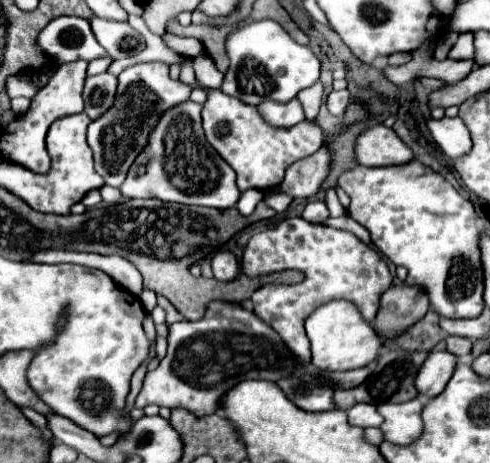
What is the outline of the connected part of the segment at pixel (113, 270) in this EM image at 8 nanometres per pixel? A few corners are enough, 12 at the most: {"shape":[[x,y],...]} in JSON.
{"shape":[[39,252],[35,262],[81,264],[105,272],[135,296],[139,270],[121,256]]}

